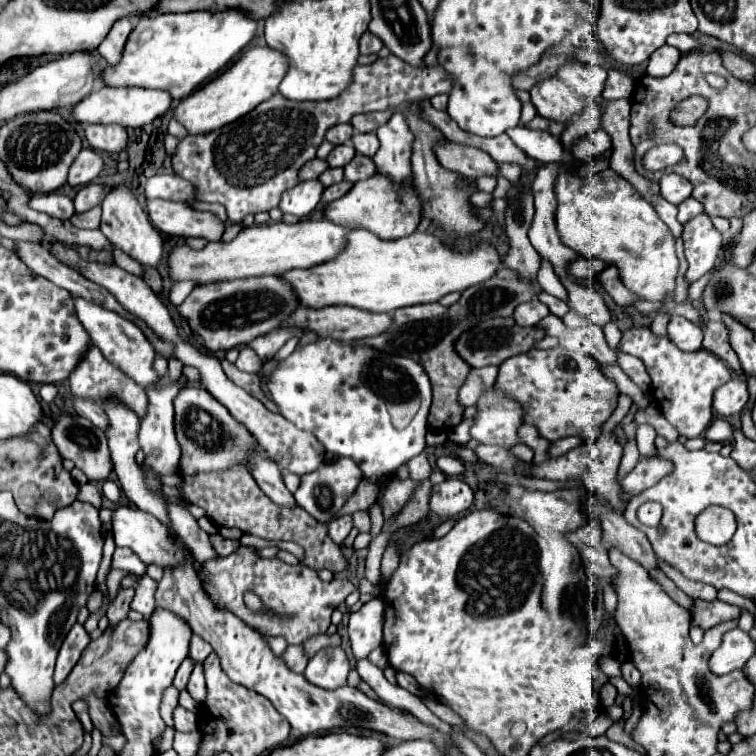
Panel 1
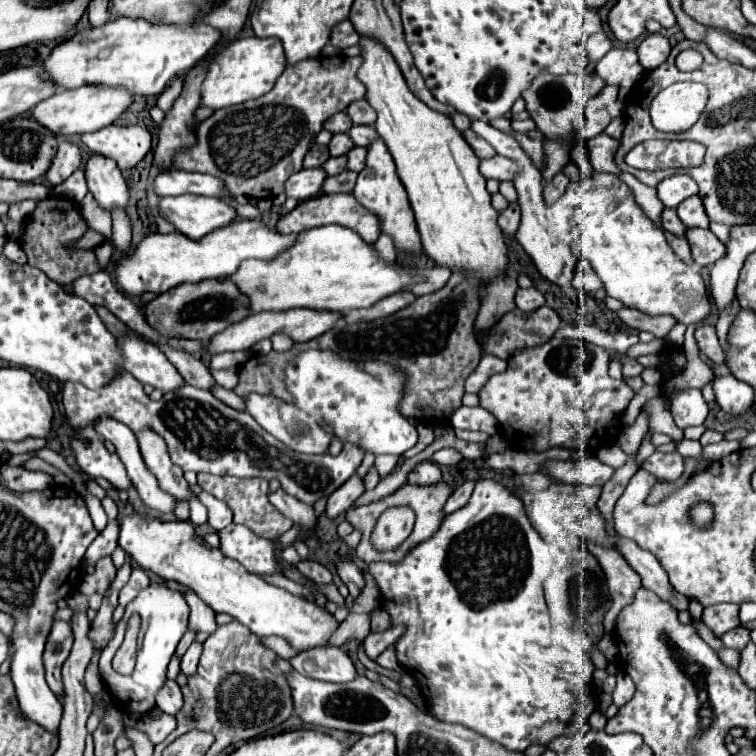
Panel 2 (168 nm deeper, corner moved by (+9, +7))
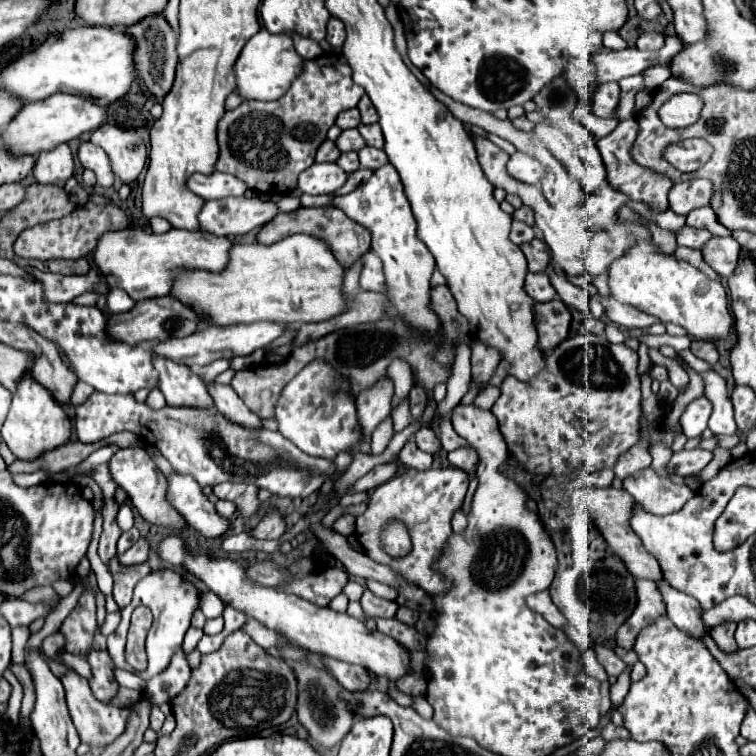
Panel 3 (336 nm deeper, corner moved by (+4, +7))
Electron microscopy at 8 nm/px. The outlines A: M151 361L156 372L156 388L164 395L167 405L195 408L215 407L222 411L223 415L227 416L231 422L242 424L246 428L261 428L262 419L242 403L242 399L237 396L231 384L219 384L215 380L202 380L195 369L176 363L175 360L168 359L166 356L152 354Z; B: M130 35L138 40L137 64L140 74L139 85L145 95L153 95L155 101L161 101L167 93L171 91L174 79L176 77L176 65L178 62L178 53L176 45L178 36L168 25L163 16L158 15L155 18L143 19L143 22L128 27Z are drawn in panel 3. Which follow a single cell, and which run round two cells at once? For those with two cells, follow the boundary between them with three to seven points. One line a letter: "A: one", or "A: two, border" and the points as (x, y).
A: two, border (204, 380), (203, 385), (214, 406)
B: one

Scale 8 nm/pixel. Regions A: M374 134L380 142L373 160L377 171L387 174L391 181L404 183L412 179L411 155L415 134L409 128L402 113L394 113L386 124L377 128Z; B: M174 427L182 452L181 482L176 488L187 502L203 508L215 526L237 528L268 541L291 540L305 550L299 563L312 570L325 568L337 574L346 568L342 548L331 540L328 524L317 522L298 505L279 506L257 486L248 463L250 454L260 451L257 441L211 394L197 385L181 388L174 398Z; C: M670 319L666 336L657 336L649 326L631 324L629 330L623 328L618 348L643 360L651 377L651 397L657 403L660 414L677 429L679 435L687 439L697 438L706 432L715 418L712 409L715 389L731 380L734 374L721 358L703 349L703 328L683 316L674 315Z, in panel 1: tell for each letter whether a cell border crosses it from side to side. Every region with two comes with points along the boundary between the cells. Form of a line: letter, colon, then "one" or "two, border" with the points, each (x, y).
A: one
B: two, border (249, 469), (242, 464), (236, 464), (227, 469), (181, 475)
C: two, border (666, 336), (685, 351), (702, 349)

